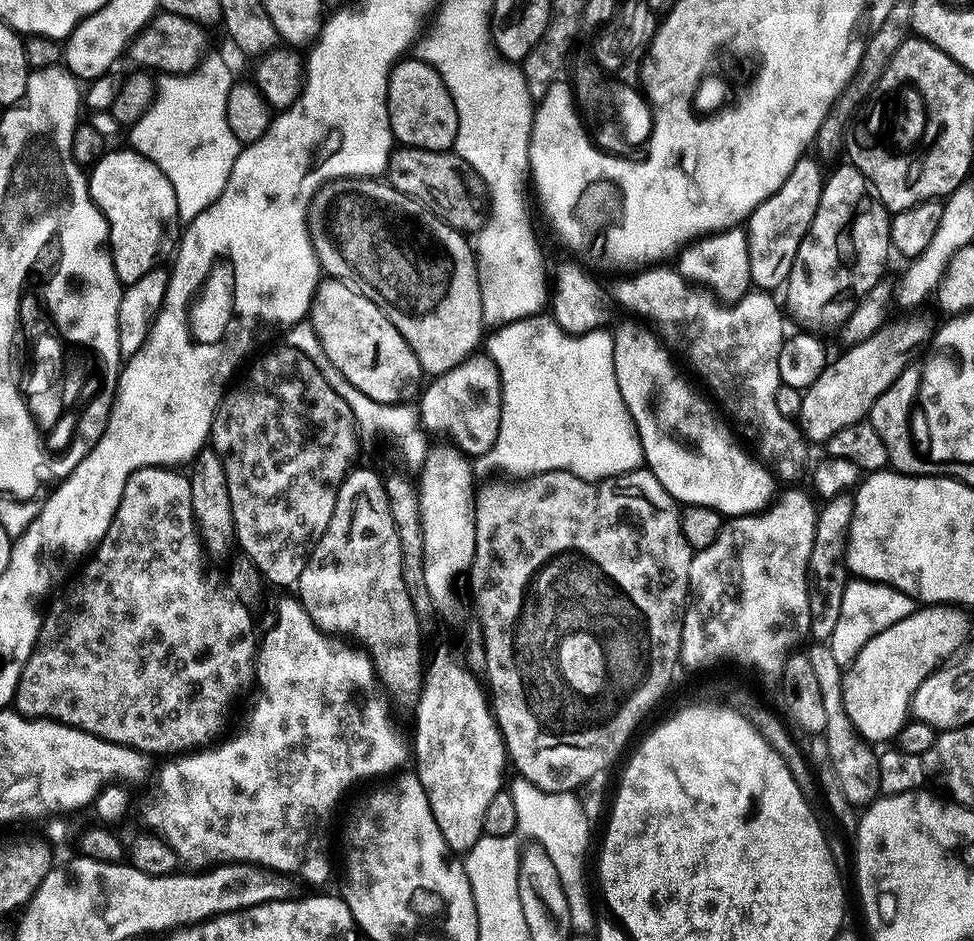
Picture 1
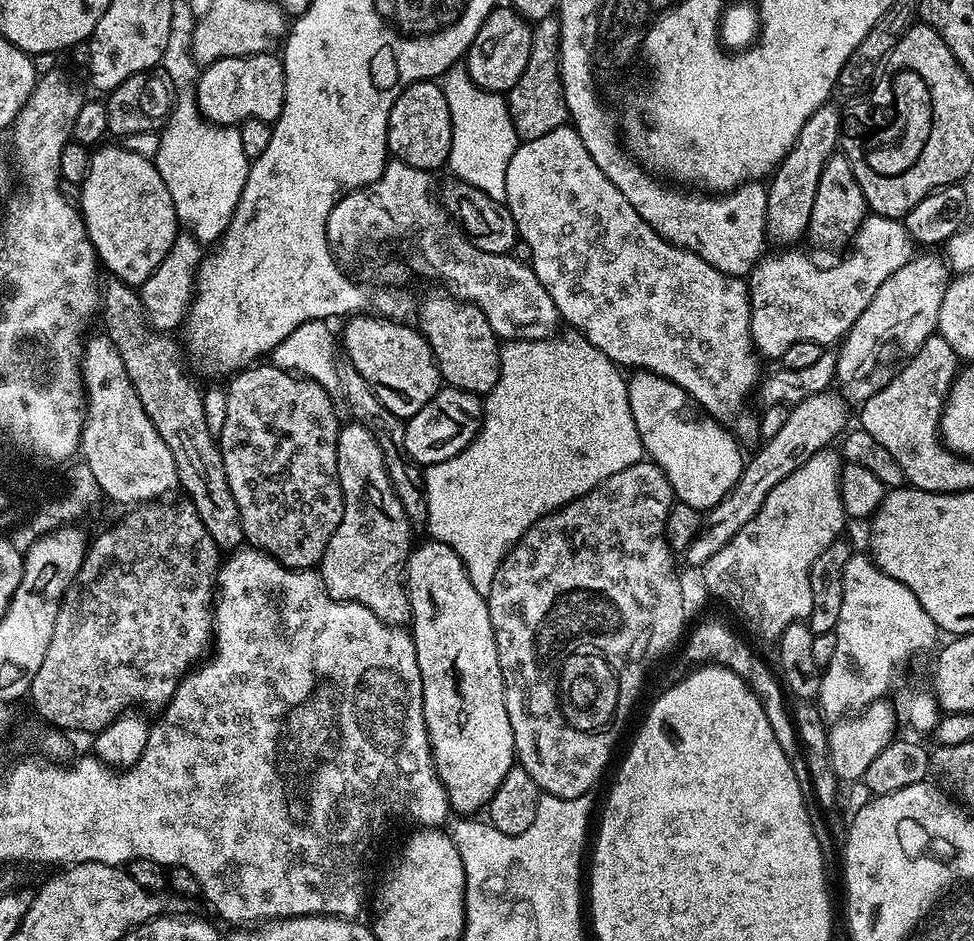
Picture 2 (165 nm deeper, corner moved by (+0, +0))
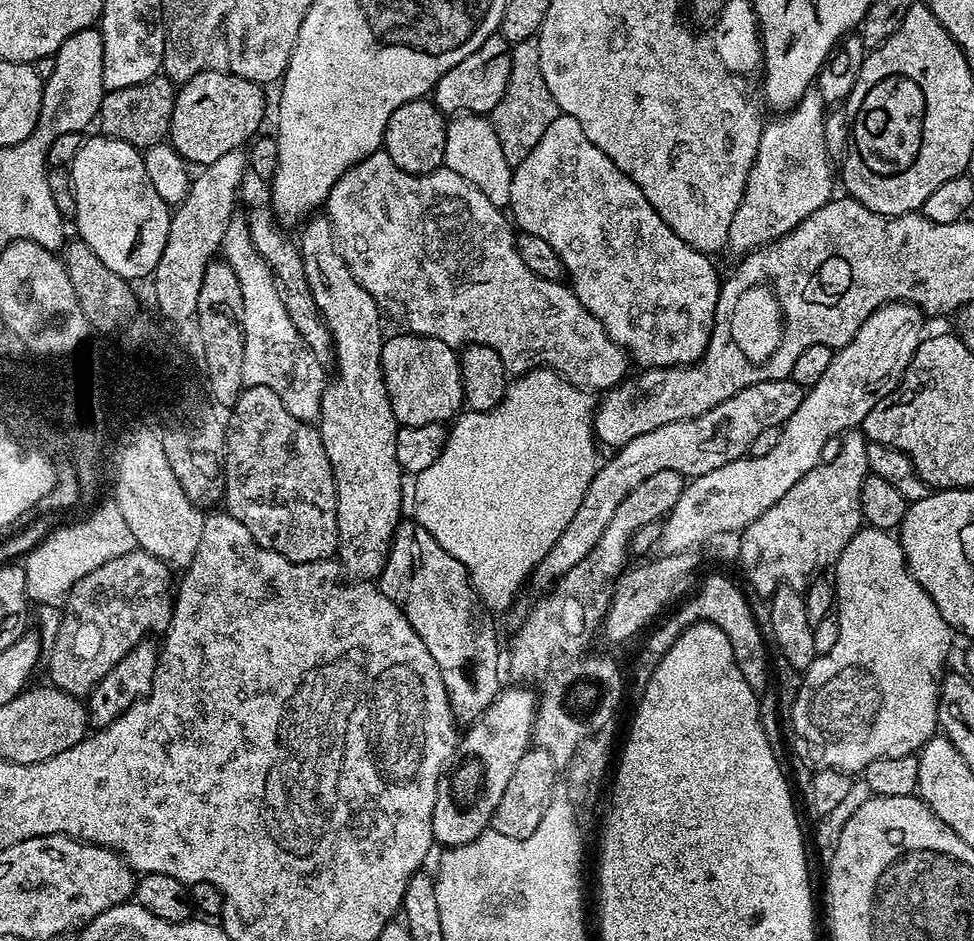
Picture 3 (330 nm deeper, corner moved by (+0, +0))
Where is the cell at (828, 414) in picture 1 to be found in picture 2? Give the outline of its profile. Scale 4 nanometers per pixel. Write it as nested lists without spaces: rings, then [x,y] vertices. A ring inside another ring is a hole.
[[[836,390],[819,392],[806,398],[801,404],[791,405],[782,430],[778,430],[776,436],[767,437],[759,445],[760,453],[745,463],[744,473],[734,487],[716,505],[707,509],[702,520],[703,527],[682,552],[685,562],[702,566],[714,554],[718,554],[718,550],[722,550],[722,546],[726,546],[726,542],[730,542],[730,538],[734,538],[734,534],[738,534],[738,530],[742,530],[742,526],[746,526],[746,522],[750,522],[750,518],[758,514],[770,490],[774,490],[774,486],[778,486],[782,478],[798,470],[798,466],[802,466],[802,462],[806,462],[815,452],[825,451],[831,445],[828,443],[849,427],[848,408],[849,401]]]

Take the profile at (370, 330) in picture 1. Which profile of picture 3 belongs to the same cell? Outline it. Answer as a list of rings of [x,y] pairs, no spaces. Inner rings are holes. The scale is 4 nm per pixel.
[[[403,335],[385,339],[380,362],[397,425],[413,428],[451,421],[465,403],[457,349],[438,342],[438,338]]]

